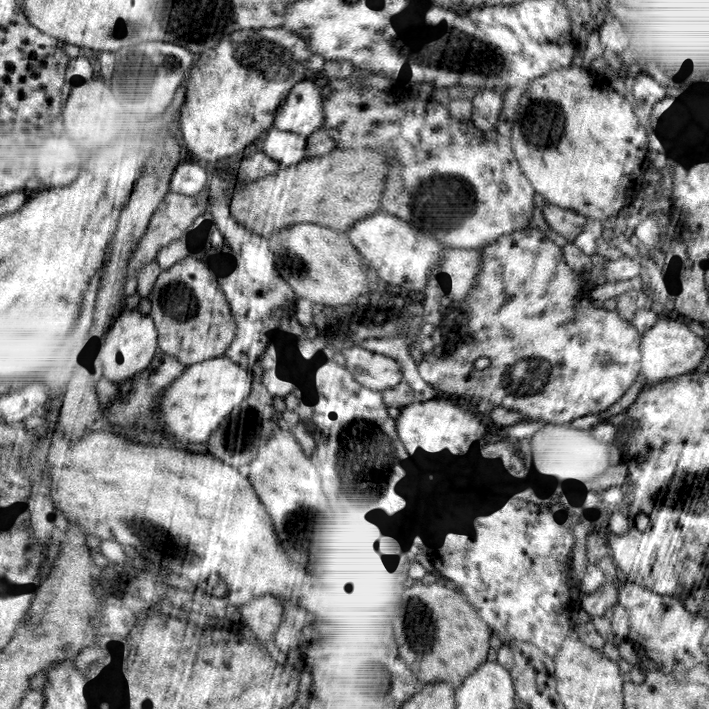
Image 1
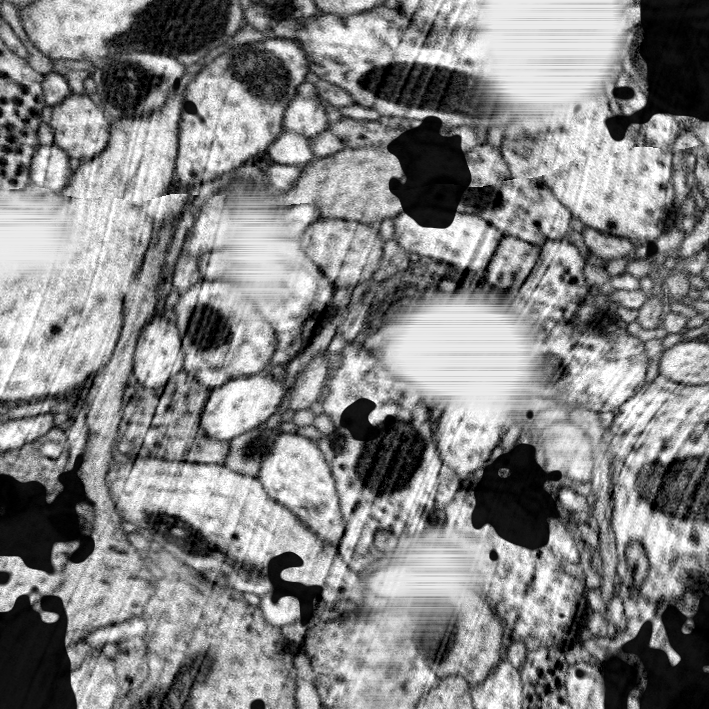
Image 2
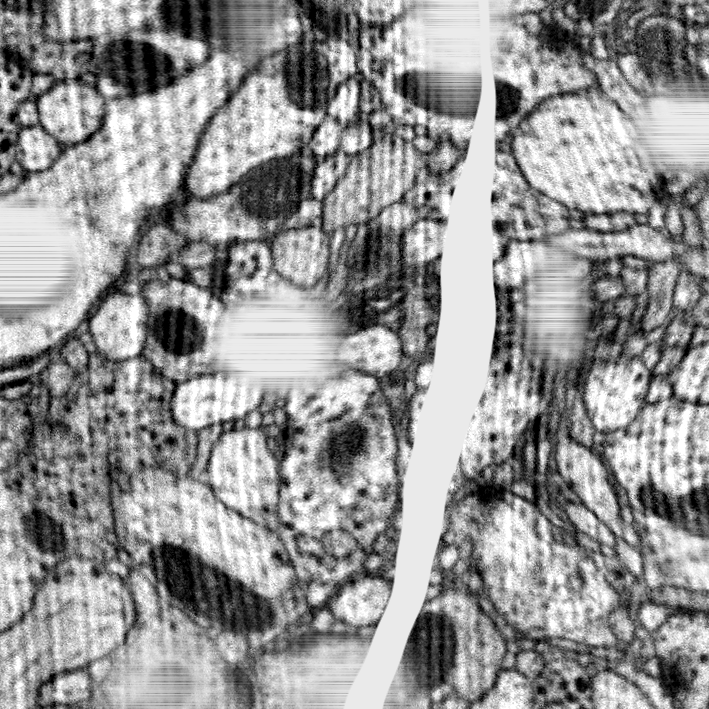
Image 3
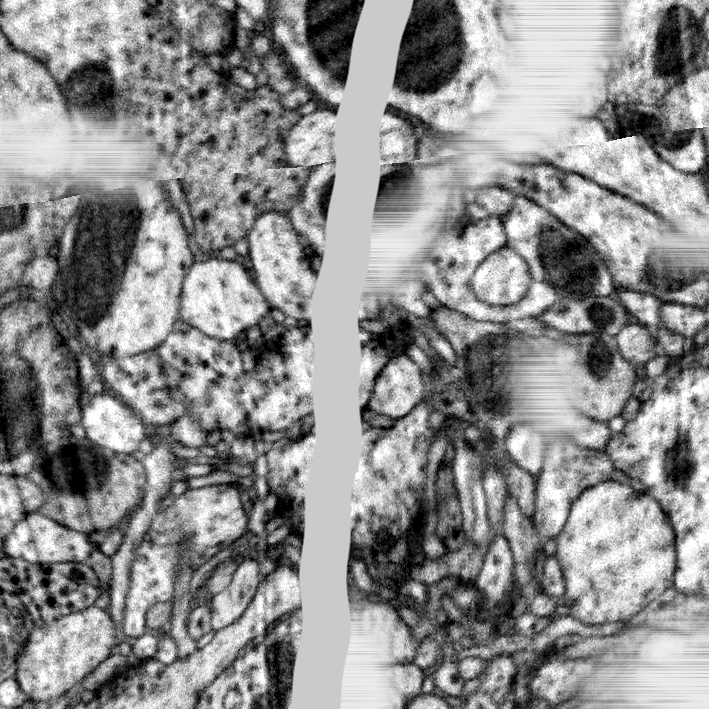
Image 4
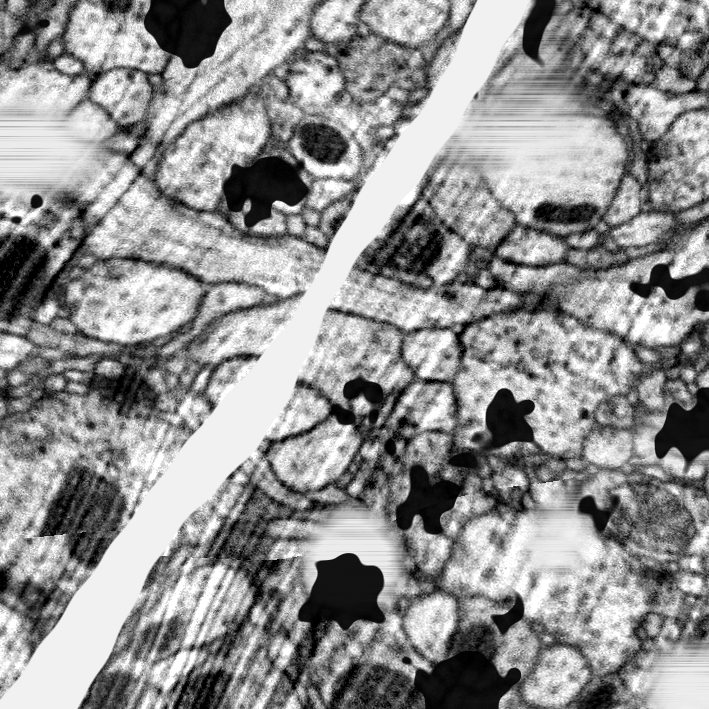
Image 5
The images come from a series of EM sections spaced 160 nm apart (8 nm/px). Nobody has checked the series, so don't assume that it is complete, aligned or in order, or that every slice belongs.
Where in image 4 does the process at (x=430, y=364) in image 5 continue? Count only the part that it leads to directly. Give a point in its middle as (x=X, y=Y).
(x=399, y=387)

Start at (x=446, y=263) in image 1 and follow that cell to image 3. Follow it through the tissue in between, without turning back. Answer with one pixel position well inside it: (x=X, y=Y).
(x=525, y=257)

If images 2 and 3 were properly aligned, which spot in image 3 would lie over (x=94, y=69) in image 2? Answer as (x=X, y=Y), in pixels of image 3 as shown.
(x=87, y=62)

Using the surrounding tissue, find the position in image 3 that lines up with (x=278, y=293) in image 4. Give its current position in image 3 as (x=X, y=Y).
(x=256, y=405)

